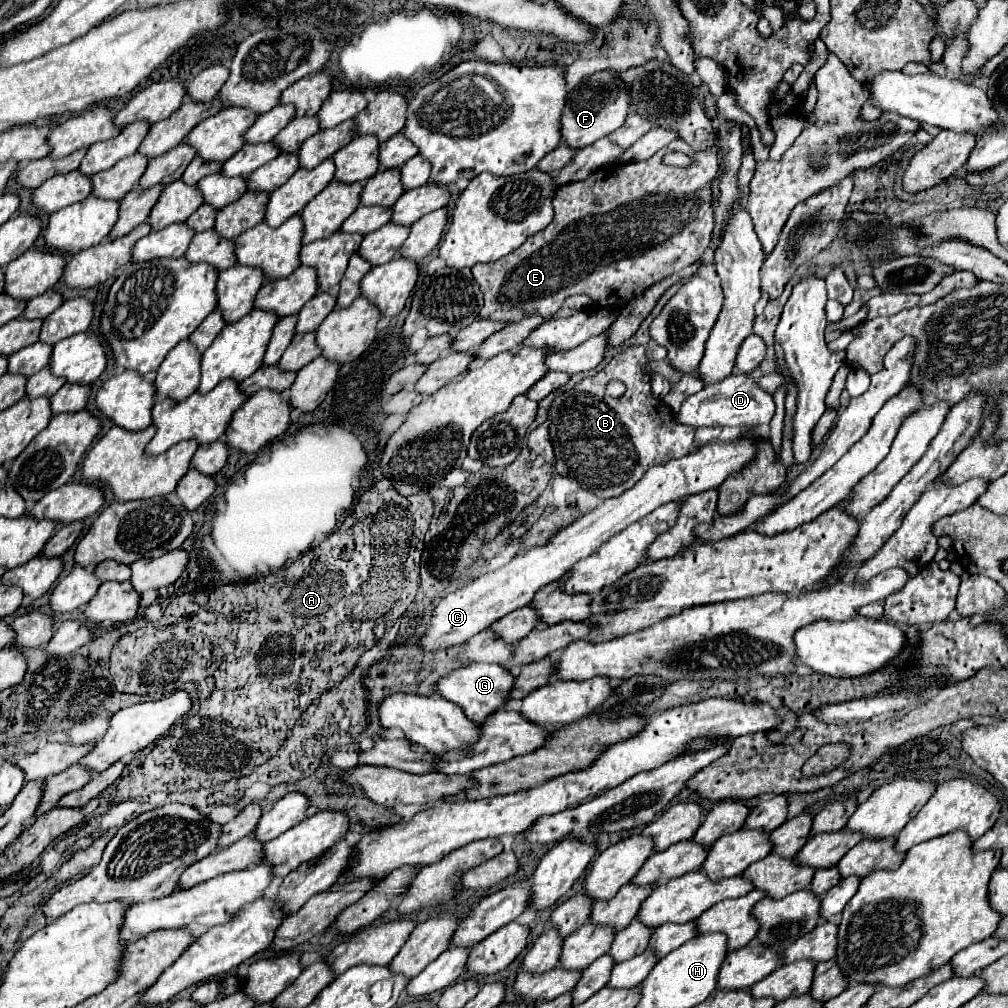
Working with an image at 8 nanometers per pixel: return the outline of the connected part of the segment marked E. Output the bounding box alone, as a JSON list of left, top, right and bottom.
[472,140,718,322]

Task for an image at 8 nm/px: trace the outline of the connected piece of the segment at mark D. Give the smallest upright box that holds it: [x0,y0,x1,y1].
[676,374,774,430]

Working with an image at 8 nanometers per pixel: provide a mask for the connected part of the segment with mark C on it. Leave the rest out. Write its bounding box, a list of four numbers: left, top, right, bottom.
[418,440,754,652]

